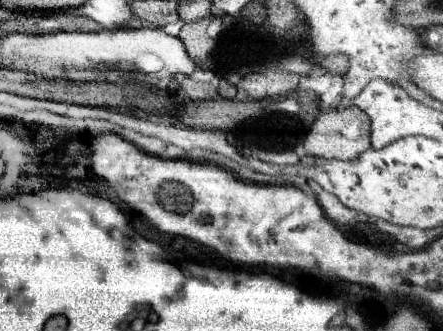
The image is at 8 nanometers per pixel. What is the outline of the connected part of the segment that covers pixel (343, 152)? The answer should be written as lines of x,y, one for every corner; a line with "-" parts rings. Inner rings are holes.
349,105
345,109
323,109
303,141
305,151
313,157
323,157
323,159
343,159
343,161
355,159
371,147
369,123
371,123
369,117
355,105

